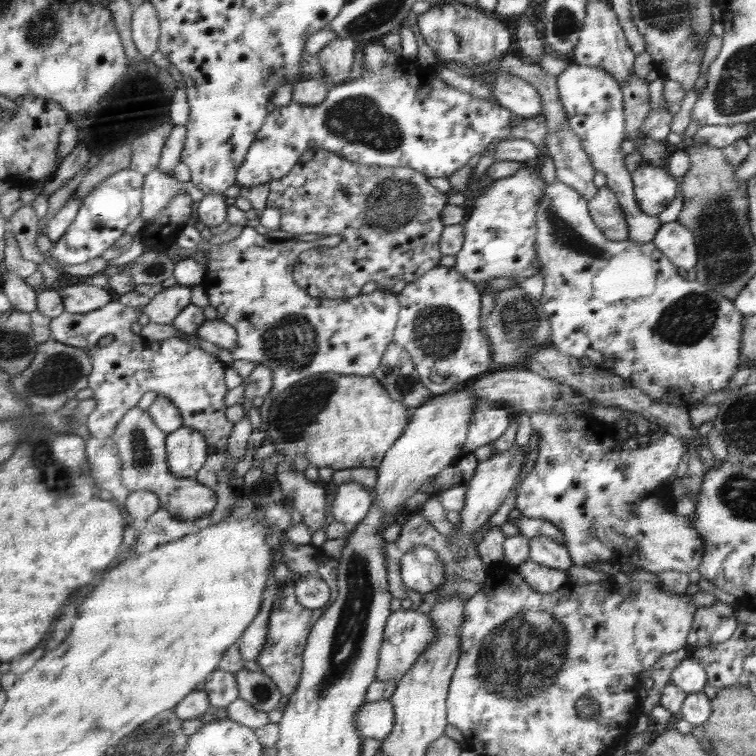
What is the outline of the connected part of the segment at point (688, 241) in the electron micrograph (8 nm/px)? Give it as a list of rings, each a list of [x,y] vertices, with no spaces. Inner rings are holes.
[[[677,220],[662,224],[652,243],[684,270],[695,268],[699,262],[695,234]]]

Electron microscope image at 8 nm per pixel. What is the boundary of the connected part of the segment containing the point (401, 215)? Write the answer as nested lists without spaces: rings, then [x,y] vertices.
[[[312,148],[304,152],[304,160],[296,164],[292,176],[268,183],[269,194],[266,206],[278,208],[284,231],[298,233],[303,238],[330,234],[328,230],[348,230],[348,236],[334,248],[314,248],[299,255],[295,264],[294,279],[300,287],[308,288],[312,297],[320,299],[351,299],[361,293],[361,288],[373,280],[378,288],[390,290],[398,280],[410,283],[444,264],[444,253],[440,252],[440,240],[446,226],[442,212],[446,208],[446,194],[428,184],[428,178],[410,167],[366,166],[356,164],[328,152],[324,148]]]

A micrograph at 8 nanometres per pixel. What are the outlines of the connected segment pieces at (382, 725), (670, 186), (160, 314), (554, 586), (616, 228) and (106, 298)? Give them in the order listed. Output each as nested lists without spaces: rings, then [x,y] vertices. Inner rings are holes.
[[[390,699],[364,704],[356,715],[360,735],[381,741],[394,730],[395,722],[395,705]]]
[[[644,166],[631,173],[635,185],[635,198],[639,208],[650,216],[657,216],[676,198],[678,179],[662,168]]]
[[[171,282],[143,309],[154,324],[172,324],[192,304],[192,286]]]
[[[529,558],[519,564],[518,568],[520,576],[527,581],[532,590],[542,594],[558,591],[569,582],[569,573],[566,569],[550,568]]]
[[[606,186],[598,188],[596,195],[588,201],[588,208],[594,221],[608,240],[621,241],[628,238],[626,214],[614,191]],[[624,228],[626,228],[626,232],[624,232]]]
[[[90,282],[64,285],[62,292],[65,309],[73,313],[89,313],[107,307],[114,299],[108,287],[94,286]]]

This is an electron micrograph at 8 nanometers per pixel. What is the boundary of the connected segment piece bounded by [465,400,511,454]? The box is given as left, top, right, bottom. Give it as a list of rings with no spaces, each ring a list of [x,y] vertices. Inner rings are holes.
[[[479,400],[478,407],[475,408],[474,419],[471,420],[470,430],[466,441],[466,449],[465,449],[466,454],[473,453],[474,451],[476,451],[478,447],[481,447],[488,443],[495,442],[496,440],[500,439],[504,435],[504,431],[507,430],[508,424],[511,424],[510,420],[508,420],[508,412],[506,412],[504,408],[502,408],[502,410],[484,410],[484,408],[486,408],[486,404],[489,403],[492,402],[488,402],[486,400]]]

